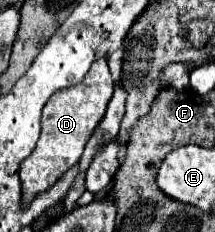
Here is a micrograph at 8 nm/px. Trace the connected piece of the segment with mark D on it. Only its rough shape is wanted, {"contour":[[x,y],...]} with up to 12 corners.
{"contour":[[106,60],[56,92],[22,160],[22,208],[78,164],[112,98]]}

